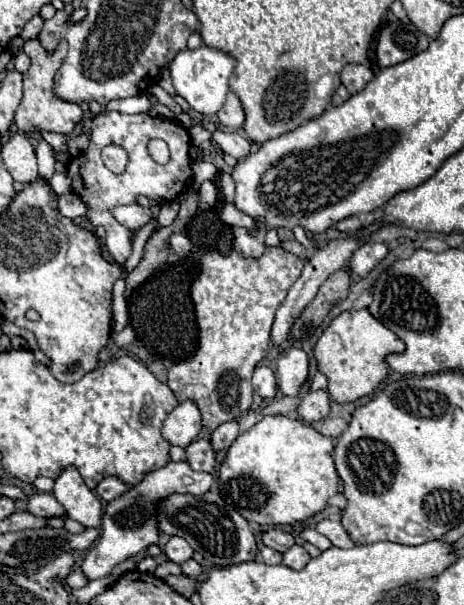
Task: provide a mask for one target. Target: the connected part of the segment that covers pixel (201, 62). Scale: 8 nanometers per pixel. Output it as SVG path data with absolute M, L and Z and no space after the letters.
M201 44L195 50L189 48L181 50L169 64L171 80L177 94L183 96L191 104L191 108L203 116L215 116L225 104L229 92L229 76L233 74L233 68L235 68L235 60L231 54L217 48L209 48L205 44Z

